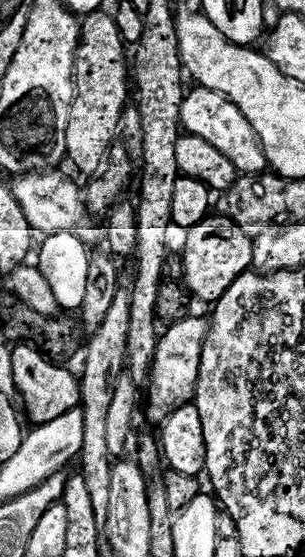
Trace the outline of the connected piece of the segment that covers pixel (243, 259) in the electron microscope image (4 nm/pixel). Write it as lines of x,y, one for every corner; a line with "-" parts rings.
208,217
200,224
196,224
196,228
185,231
184,238
186,251
181,251
180,254
182,267
186,273
184,285
195,299
198,297
202,302
218,303
224,292
228,292
228,288
236,284
238,277
247,273
254,265
252,260
254,239
249,238
241,228
227,218

